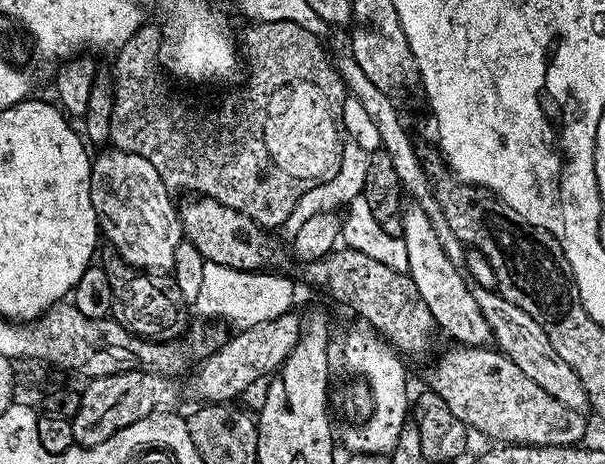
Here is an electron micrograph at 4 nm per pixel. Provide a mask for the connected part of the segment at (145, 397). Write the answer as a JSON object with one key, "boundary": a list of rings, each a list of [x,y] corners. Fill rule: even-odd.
{"boundary":[[[141,370],[118,372],[110,376],[93,378],[87,383],[88,387],[80,390],[80,403],[76,415],[72,417],[71,424],[74,428],[74,440],[80,448],[104,448],[108,446],[110,436],[118,434],[122,428],[142,420],[146,416],[157,413],[161,409],[160,402],[164,402],[172,394],[173,383],[160,374],[147,374]]]}

